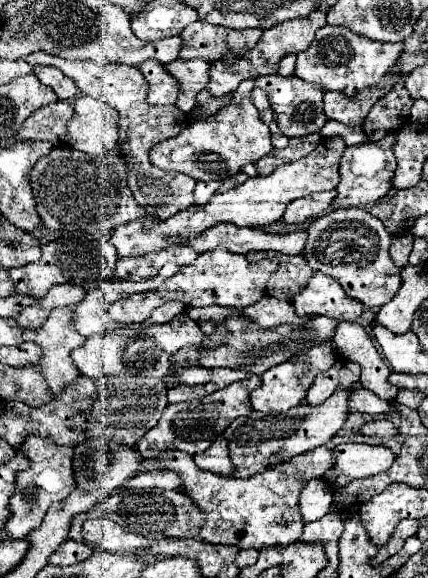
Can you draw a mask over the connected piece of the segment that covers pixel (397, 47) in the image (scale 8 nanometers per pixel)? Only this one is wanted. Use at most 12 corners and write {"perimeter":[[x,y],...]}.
{"perimeter":[[325,25],[295,75],[353,95],[393,69],[401,43]]}

